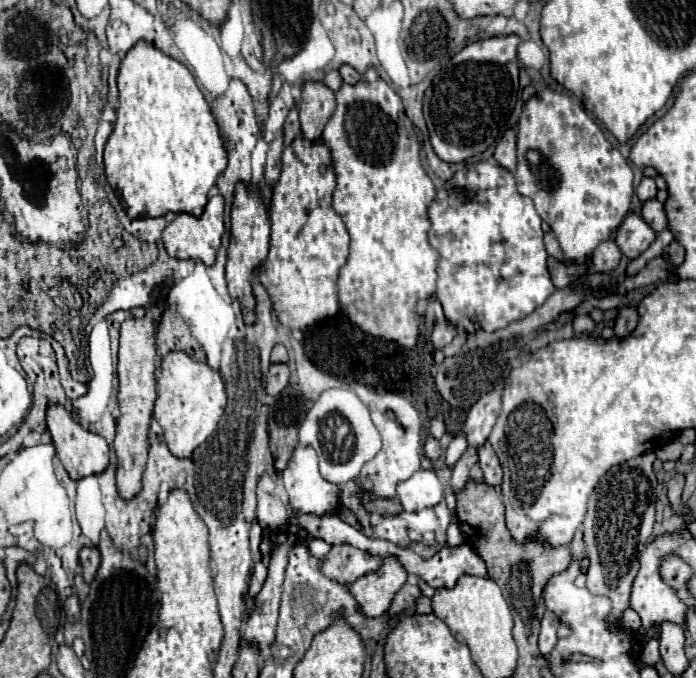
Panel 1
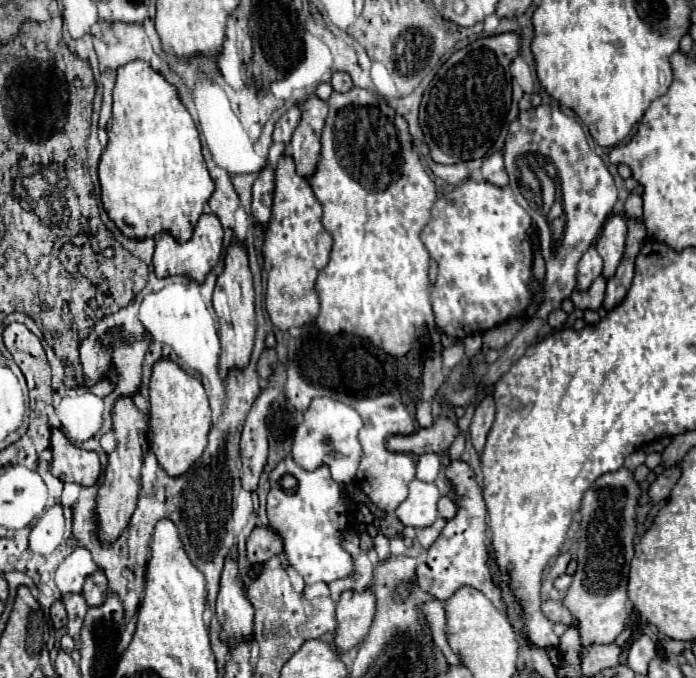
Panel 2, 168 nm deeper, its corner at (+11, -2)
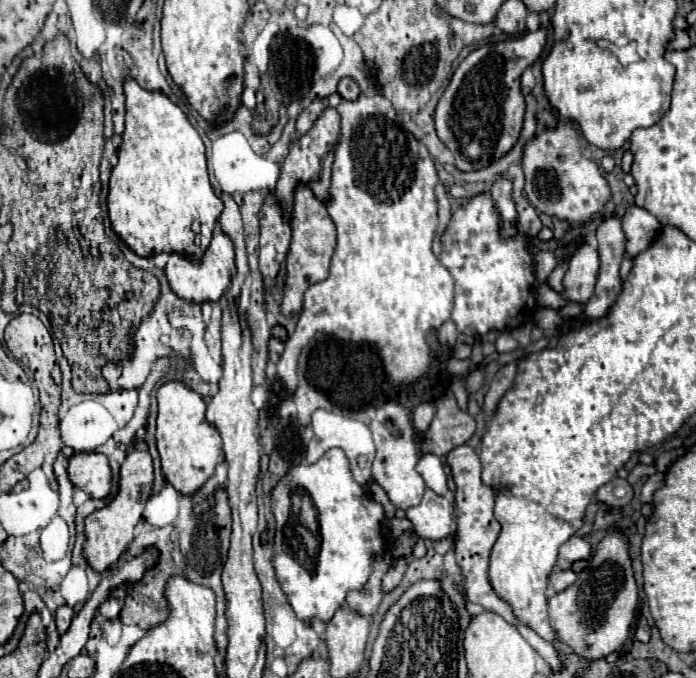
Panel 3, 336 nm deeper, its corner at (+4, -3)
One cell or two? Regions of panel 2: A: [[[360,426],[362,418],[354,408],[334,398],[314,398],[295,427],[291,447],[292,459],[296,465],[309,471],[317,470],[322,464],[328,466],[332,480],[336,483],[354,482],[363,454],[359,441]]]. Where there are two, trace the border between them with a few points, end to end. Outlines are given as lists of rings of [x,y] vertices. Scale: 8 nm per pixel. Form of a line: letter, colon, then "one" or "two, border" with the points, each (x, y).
A: one

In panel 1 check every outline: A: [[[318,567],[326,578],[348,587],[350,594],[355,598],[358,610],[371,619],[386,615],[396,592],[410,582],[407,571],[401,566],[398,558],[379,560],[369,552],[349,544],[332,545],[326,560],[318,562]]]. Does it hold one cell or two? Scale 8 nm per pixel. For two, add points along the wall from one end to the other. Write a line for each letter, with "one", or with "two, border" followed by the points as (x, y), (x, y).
A: two, border (382, 560), (380, 566), (375, 571), (361, 575), (348, 587)

